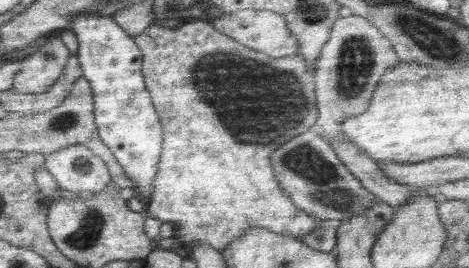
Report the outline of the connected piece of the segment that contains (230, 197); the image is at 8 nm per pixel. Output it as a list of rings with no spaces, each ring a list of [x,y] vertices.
[[[196,16],[186,23],[176,26],[175,29],[154,23],[146,31],[142,31],[140,35],[134,36],[133,40],[141,51],[143,60],[141,72],[144,77],[145,88],[150,92],[151,101],[158,111],[158,117],[160,117],[162,127],[164,127],[164,145],[161,145],[162,155],[160,155],[158,171],[154,176],[154,182],[152,182],[152,197],[144,212],[146,216],[160,219],[162,222],[175,223],[176,227],[172,239],[182,239],[181,241],[188,244],[192,242],[204,243],[204,245],[210,245],[212,249],[218,252],[224,251],[232,241],[236,241],[236,237],[242,237],[246,233],[246,229],[250,229],[250,227],[264,227],[268,231],[272,230],[272,233],[288,235],[294,239],[301,239],[312,233],[316,229],[316,223],[320,222],[321,219],[296,207],[292,198],[280,188],[280,184],[274,176],[274,169],[270,165],[270,155],[282,147],[286,141],[306,133],[318,117],[316,99],[314,99],[314,74],[308,70],[307,60],[298,53],[284,58],[270,57],[266,53],[260,53],[243,46],[231,37],[216,31],[210,22],[200,20]]]

